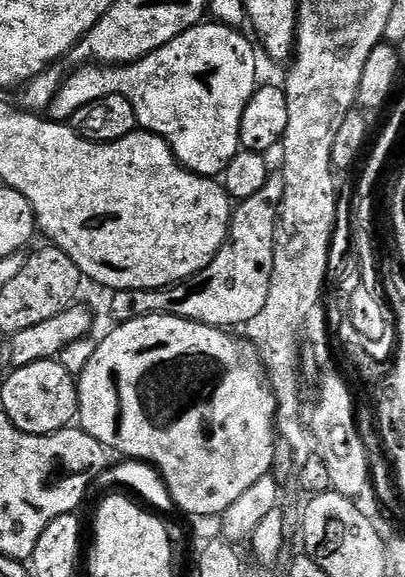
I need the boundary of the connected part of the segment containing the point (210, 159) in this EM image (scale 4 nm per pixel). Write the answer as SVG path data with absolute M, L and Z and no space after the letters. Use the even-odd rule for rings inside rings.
M203 22L184 30L184 34L160 46L160 50L152 50L152 54L130 64L103 66L97 62L90 62L85 66L75 67L74 73L71 76L69 73L63 79L60 90L56 90L56 98L52 98L48 109L49 119L69 122L76 110L80 110L80 106L88 106L88 102L96 102L96 98L104 98L108 94L120 94L128 98L128 102L132 102L139 129L163 136L183 168L195 172L197 176L221 177L228 162L232 162L232 158L240 150L240 118L244 118L244 110L260 86L259 53L255 45L250 45L242 34L239 29L229 28L226 24Z

